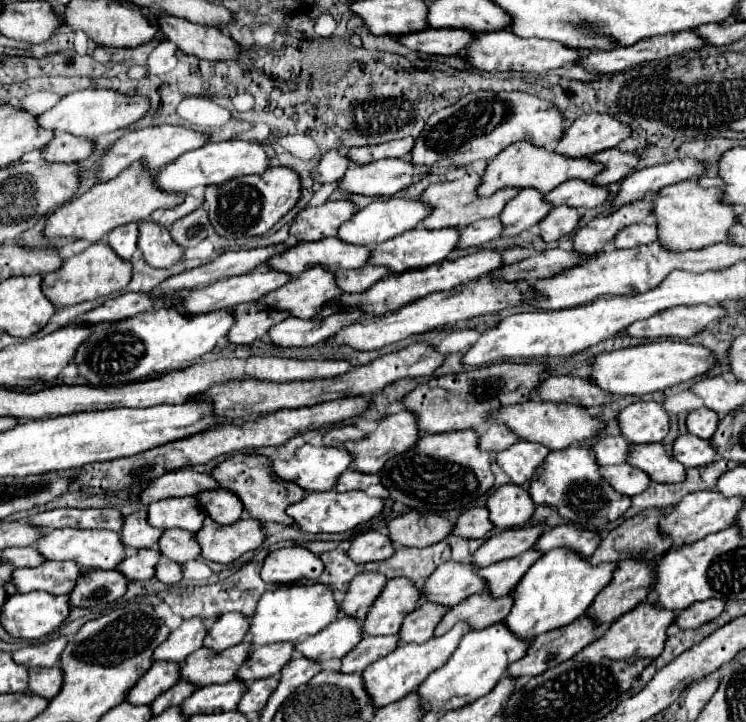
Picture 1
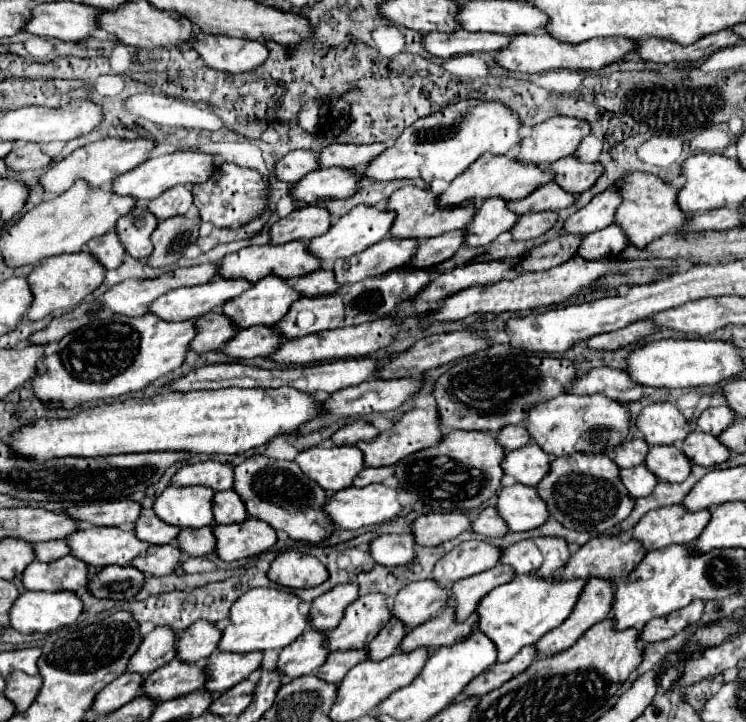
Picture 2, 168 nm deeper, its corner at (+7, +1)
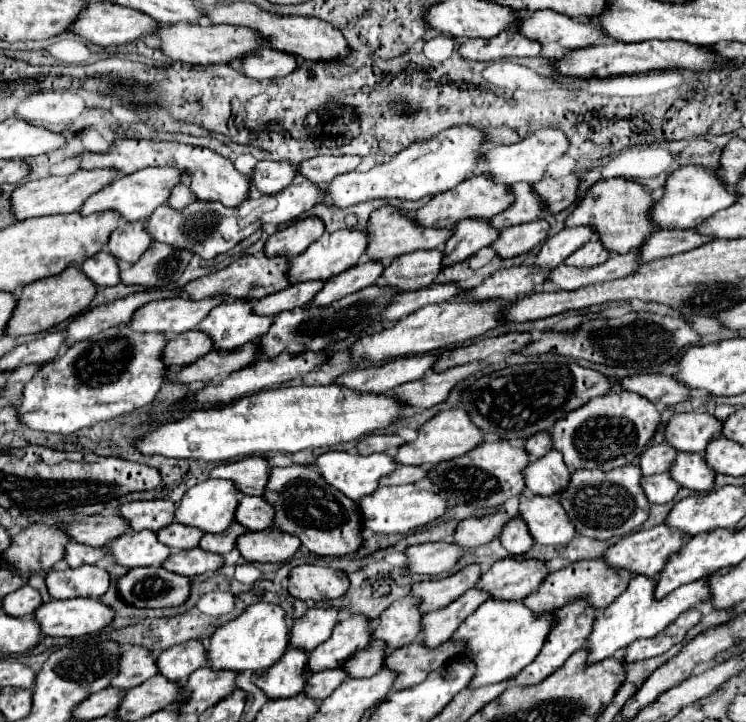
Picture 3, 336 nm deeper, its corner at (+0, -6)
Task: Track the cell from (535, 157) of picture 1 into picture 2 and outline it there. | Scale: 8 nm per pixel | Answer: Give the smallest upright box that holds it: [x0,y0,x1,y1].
[437,154,553,206]

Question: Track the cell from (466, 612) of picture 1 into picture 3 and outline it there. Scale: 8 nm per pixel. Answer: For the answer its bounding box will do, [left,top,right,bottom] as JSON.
[386,641,464,691]

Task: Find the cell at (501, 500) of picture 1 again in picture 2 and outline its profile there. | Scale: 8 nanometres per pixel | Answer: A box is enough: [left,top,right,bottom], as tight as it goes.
[497,484,549,532]

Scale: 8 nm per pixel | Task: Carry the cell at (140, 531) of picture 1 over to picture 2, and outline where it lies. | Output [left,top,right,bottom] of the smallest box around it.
[135,510,181,544]

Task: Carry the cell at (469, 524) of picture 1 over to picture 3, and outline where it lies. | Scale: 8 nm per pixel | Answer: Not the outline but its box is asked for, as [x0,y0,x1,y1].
[498,517,534,555]

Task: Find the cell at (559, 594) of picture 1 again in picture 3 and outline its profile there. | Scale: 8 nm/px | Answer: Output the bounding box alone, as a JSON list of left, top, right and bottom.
[452,599,556,687]

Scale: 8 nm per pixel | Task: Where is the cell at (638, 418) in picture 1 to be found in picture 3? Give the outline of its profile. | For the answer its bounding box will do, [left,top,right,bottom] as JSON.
[664,413,722,453]

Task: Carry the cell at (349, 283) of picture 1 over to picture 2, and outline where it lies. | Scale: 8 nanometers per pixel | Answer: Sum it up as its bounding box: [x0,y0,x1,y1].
[289,268,339,296]

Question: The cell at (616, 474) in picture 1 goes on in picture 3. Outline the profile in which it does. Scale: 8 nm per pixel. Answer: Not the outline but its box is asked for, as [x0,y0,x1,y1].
[640,473,680,503]

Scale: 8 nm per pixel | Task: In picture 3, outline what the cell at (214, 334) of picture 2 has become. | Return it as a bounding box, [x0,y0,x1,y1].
[164,329,214,365]

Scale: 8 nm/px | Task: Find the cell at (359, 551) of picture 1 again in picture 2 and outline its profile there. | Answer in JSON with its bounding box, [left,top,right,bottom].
[371,534,415,566]

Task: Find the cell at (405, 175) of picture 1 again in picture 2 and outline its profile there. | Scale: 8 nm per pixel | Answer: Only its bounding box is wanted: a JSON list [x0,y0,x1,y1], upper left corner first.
[289,168,363,204]

